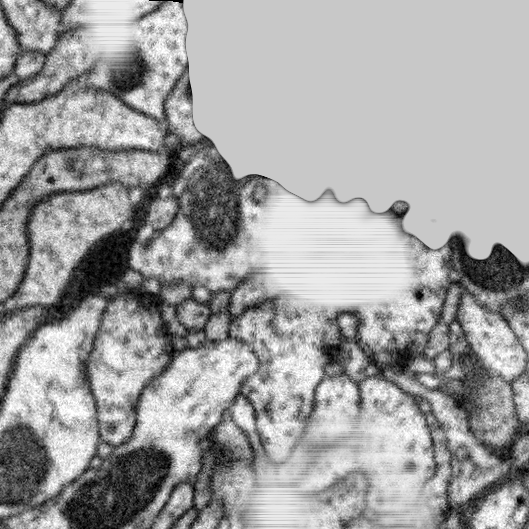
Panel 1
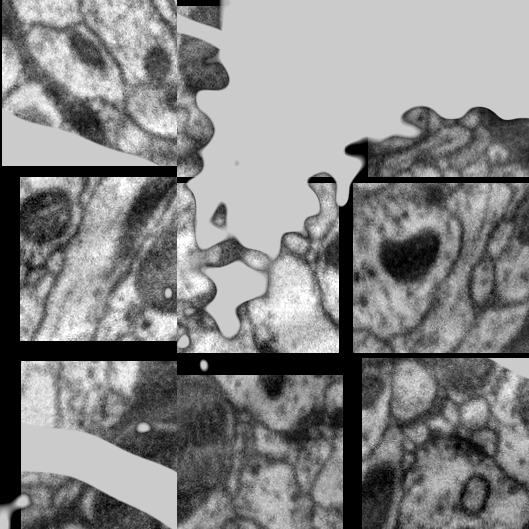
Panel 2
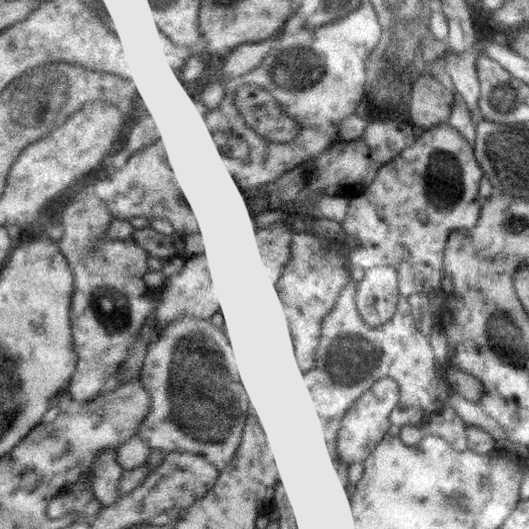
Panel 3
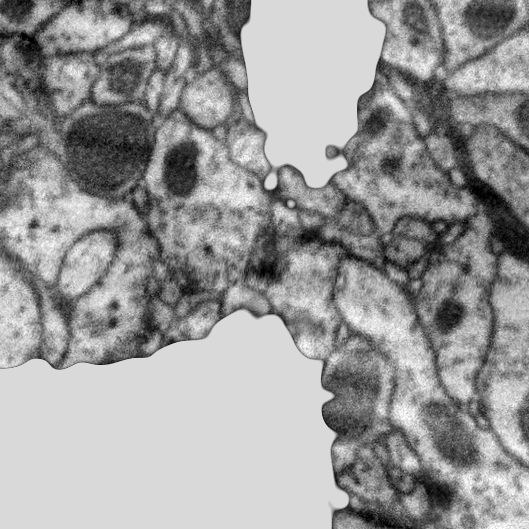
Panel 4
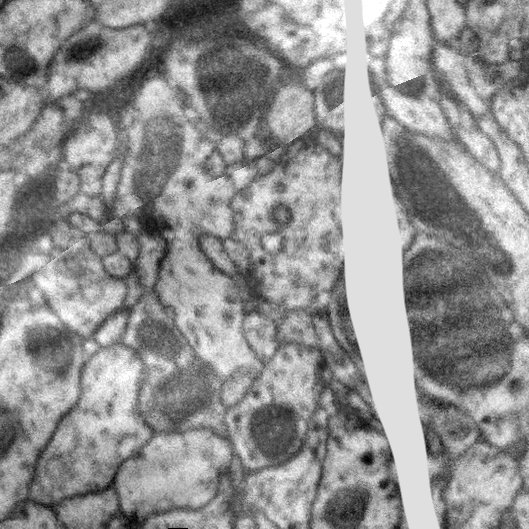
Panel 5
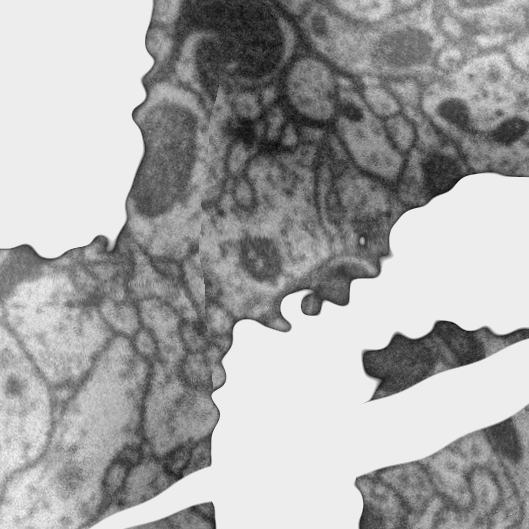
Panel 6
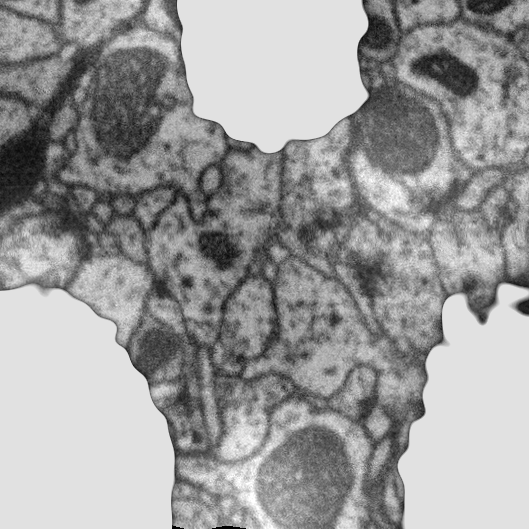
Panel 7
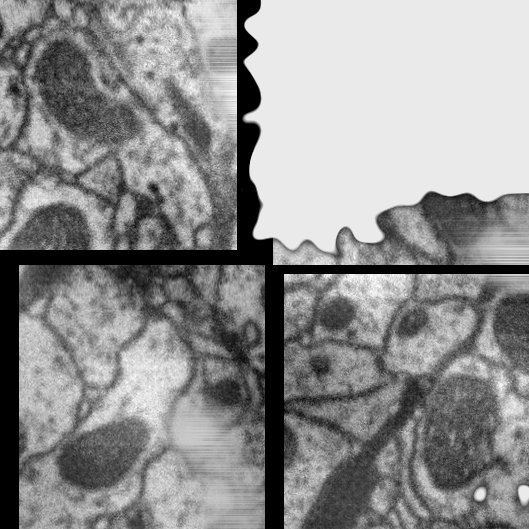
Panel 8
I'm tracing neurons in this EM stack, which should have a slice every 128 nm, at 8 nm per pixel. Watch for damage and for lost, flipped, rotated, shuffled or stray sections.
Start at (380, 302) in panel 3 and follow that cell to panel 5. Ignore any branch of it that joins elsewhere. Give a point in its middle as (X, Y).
(271, 424)

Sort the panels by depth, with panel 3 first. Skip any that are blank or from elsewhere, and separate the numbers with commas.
3, 4, 1, 7, 8, 6, 2, 5

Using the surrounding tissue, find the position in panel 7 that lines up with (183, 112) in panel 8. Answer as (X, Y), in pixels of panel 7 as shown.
(426, 335)

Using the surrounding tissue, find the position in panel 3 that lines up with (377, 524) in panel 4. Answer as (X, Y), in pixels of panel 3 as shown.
(161, 518)

